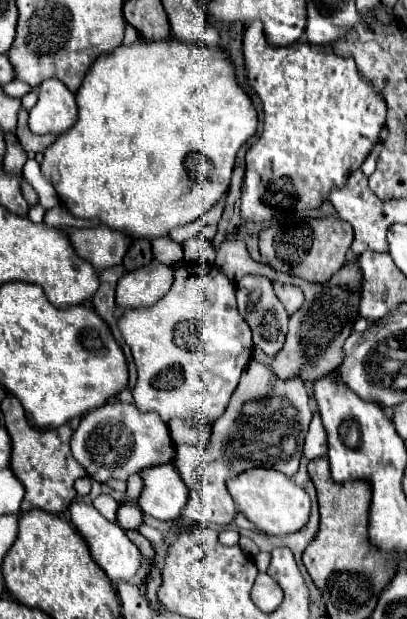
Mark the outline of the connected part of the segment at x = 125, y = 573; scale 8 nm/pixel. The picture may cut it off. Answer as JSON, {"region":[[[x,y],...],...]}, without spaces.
{"region":[[[72,503],[70,509],[70,521],[72,525],[82,533],[82,537],[88,541],[88,547],[90,547],[90,553],[94,557],[94,561],[104,569],[104,573],[108,575],[108,579],[116,585],[116,583],[124,583],[124,581],[130,581],[138,567],[140,567],[140,551],[138,547],[126,537],[126,531],[116,525],[116,523],[110,523],[106,517],[102,517],[92,505],[86,505],[86,503]]]}

